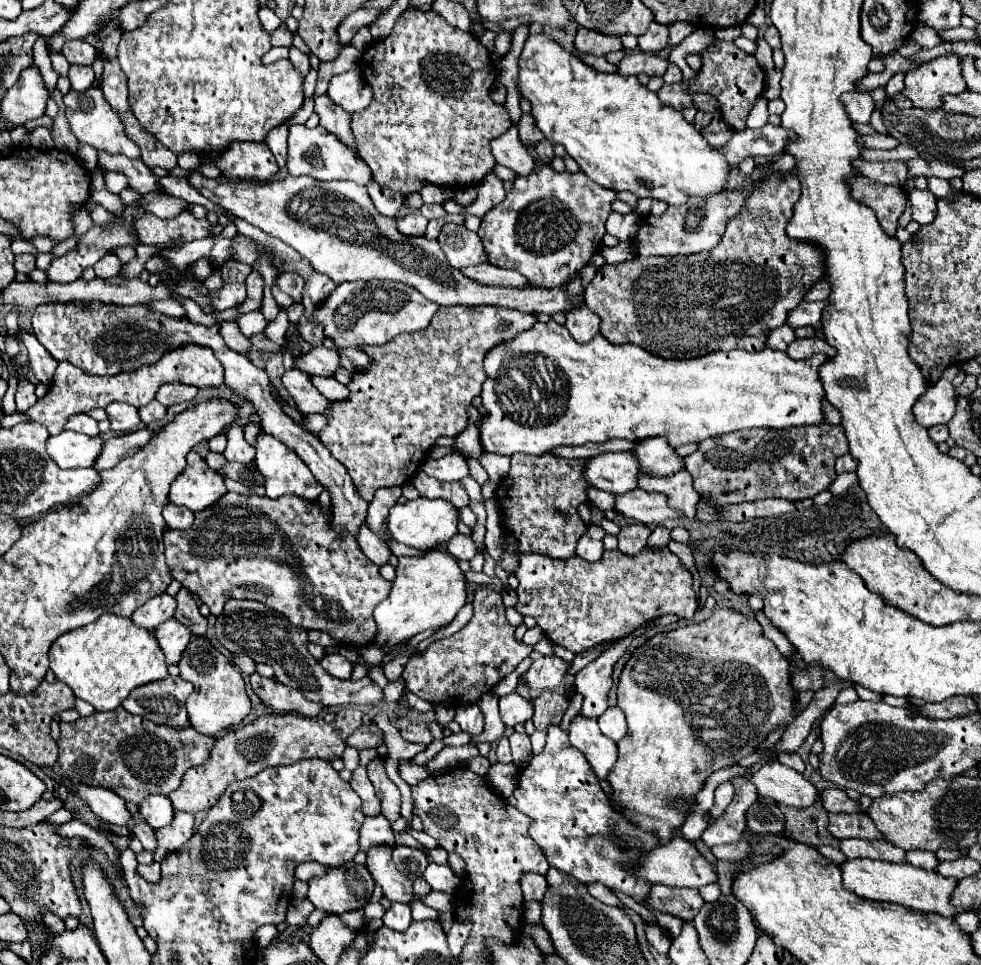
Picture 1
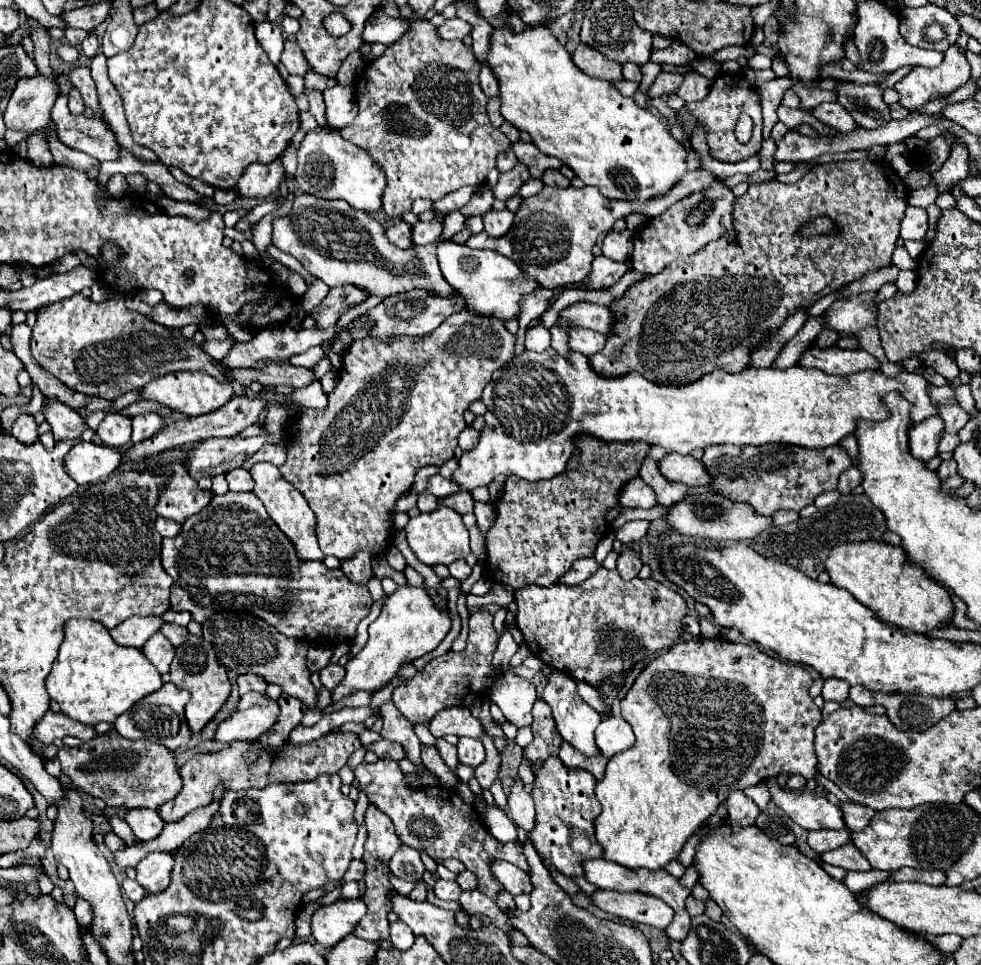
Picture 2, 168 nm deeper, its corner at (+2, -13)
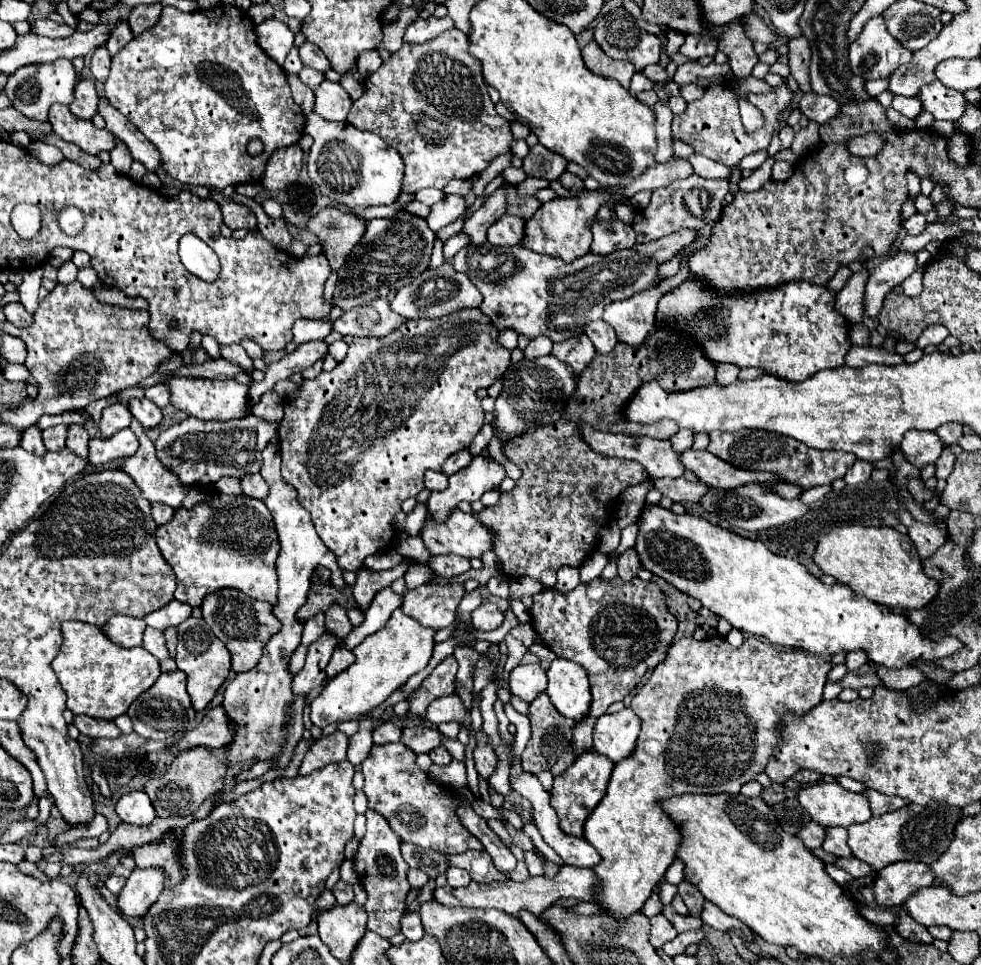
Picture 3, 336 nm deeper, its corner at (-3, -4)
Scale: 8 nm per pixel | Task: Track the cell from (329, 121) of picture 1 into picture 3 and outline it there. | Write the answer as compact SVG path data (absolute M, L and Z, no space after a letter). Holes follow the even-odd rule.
M302 67L302 71L298 73L298 77L300 77L300 81L302 81L304 85L308 85L308 87L312 87L312 89L316 89L318 83L324 79L322 73L318 73L316 69L310 69L310 67Z

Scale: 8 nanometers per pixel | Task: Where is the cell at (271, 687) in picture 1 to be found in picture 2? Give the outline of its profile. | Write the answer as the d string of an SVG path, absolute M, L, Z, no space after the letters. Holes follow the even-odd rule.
M245 694L237 706L237 712L219 724L215 740L231 742L231 740L251 740L259 738L273 726L273 718L277 718L277 700L267 694Z

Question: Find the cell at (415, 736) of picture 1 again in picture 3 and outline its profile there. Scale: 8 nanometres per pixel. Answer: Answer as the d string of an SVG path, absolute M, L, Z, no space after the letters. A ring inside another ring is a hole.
M436 747L428 755L436 765L448 765L452 761L452 755L446 751L446 747Z

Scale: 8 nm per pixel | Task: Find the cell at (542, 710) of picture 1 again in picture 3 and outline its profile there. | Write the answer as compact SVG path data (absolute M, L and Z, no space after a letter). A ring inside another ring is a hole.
M542 693L538 695L530 707L528 707L528 717L532 723L532 737L526 743L526 749L522 751L522 769L528 773L540 773L540 771L550 771L552 765L558 761L560 753L566 751L566 747L570 745L572 739L572 729L574 729L574 721L570 721L568 717L562 717L558 713L558 709L550 703L548 695Z

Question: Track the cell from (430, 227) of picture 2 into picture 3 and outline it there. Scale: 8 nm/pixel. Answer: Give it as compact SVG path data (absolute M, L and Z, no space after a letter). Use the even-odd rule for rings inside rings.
M448 195L432 207L430 217L428 217L428 225L432 231L438 231L438 229L454 223L464 211L466 211L464 195Z

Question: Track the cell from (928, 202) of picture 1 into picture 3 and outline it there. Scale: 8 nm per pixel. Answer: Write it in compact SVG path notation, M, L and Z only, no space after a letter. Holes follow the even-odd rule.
M914 213L910 219L904 221L904 229L908 235L918 235L924 231L924 227L926 227L926 219L922 213Z

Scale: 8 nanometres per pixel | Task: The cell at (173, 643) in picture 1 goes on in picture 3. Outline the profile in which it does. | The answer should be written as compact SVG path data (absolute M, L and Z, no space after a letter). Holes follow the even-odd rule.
M148 627L144 631L144 641L142 641L142 647L146 651L150 651L158 661L164 661L168 659L168 649L166 649L166 639L164 639L164 633L158 631L158 629L152 629Z

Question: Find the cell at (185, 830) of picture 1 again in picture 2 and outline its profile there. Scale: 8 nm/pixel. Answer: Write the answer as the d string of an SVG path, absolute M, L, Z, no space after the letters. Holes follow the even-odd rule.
M153 852L137 864L137 882L149 890L149 894L163 892L169 886L169 874L175 864L175 852Z

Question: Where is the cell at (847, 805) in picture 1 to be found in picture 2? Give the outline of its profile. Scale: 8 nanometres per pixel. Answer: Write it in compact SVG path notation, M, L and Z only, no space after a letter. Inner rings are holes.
M841 804L841 812L843 812L843 822L851 832L863 830L875 816L875 810L863 804Z

